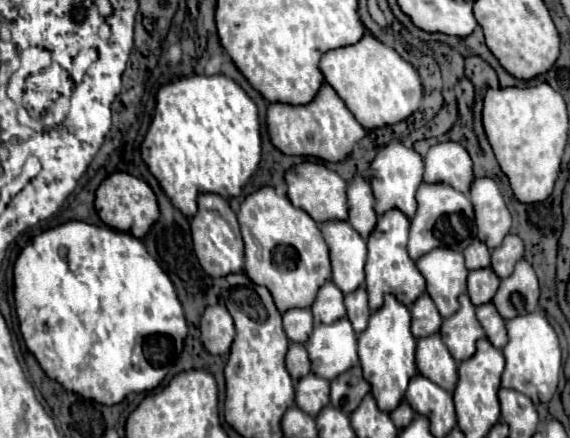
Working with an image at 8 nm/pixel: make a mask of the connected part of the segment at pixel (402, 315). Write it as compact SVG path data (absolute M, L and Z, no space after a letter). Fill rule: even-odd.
M385 295L385 303L371 313L367 329L359 335L359 363L365 381L371 385L371 393L381 411L389 413L401 403L409 379L417 373L415 367L415 337L411 335L409 309L393 295Z

